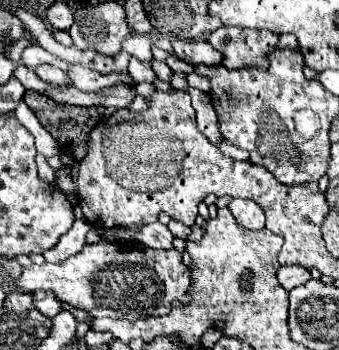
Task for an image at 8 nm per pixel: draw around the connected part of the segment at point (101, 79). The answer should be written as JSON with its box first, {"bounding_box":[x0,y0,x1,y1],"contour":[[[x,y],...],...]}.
{"bounding_box":[67,64,135,92],"contour":[[[77,64],[69,66],[67,70],[67,78],[71,80],[71,84],[83,92],[97,92],[101,88],[107,88],[107,86],[115,86],[117,82],[127,82],[127,84],[135,84],[133,78],[127,74],[127,72],[121,72],[121,74],[109,74],[109,76],[103,76],[99,72],[93,72],[93,70],[87,70],[87,68],[81,68]]]}

